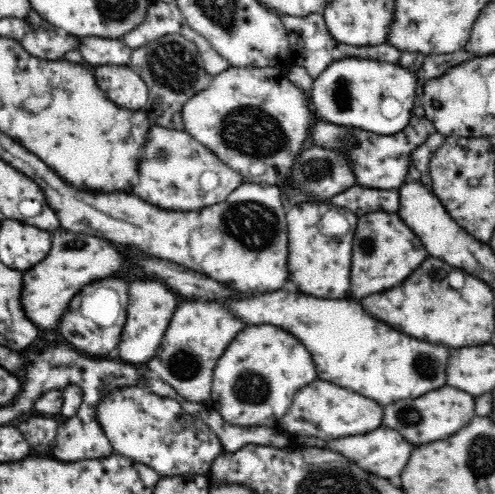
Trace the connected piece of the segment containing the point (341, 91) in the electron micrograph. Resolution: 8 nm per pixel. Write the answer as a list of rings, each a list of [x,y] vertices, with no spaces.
[[[348,57],[332,61],[314,80],[309,94],[316,114],[326,123],[361,128],[379,135],[396,134],[408,126],[412,109],[419,102],[416,86],[419,76],[395,64]]]

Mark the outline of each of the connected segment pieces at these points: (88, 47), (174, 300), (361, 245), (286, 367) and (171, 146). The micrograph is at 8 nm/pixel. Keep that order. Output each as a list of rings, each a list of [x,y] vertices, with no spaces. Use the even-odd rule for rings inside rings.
[[[79,37],[78,52],[88,66],[127,65],[133,51],[124,39],[102,39],[100,37]]]
[[[156,280],[132,282],[128,288],[128,294],[130,294],[128,320],[114,358],[130,364],[147,363],[152,356],[156,356],[156,350],[162,344],[163,336],[172,320],[172,314],[178,308],[178,296],[172,294],[162,282],[156,282]]]
[[[376,211],[359,216],[352,244],[352,294],[362,298],[396,287],[427,257],[422,239],[404,223],[398,212]]]
[[[274,324],[248,326],[218,359],[210,402],[224,420],[235,426],[277,427],[296,392],[316,379],[316,365],[300,339]]]
[[[150,126],[148,142],[144,144],[140,178],[132,186],[132,192],[142,200],[166,210],[198,210],[224,202],[229,194],[244,183],[242,175],[228,168],[222,160],[208,148],[192,138],[188,132]],[[202,180],[208,186],[202,190]]]

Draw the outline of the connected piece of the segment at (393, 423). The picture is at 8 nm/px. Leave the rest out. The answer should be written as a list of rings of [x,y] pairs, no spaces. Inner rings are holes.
[[[452,386],[432,390],[416,400],[398,400],[384,408],[384,424],[388,428],[396,428],[412,444],[426,444],[448,438],[464,424],[468,424],[474,416],[474,396]]]

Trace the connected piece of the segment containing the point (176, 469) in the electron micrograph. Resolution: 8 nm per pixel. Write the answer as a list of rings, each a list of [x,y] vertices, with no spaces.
[[[120,386],[113,390],[98,404],[96,417],[116,453],[153,468],[162,477],[208,475],[212,463],[223,452],[218,435],[202,420],[188,414],[177,400],[152,393],[144,386]]]

